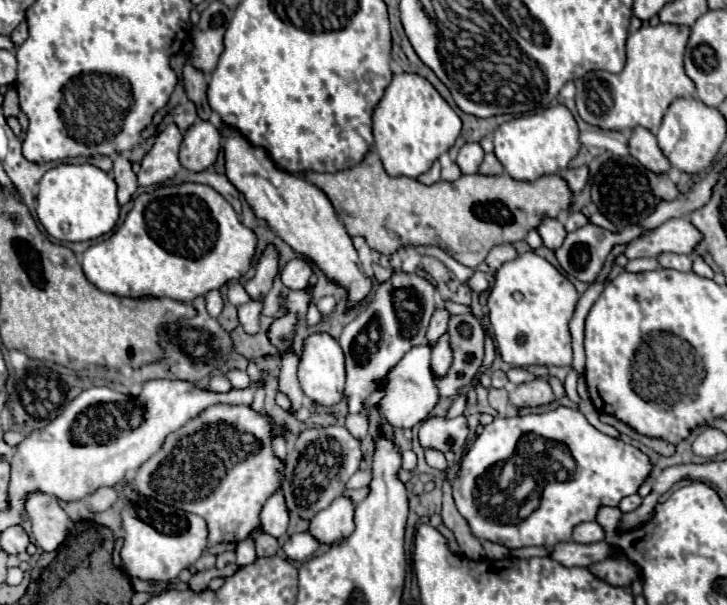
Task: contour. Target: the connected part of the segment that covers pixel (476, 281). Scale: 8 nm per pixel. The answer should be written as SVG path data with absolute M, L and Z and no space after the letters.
M476 271L476 273L466 281L466 285L468 285L468 289L470 289L472 293L482 293L482 291L486 291L486 289L488 289L486 275L484 275L484 273L480 273L480 271Z

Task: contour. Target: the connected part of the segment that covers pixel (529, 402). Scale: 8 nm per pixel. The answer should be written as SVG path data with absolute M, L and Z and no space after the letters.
M534 379L530 383L522 383L518 387L512 387L510 393L510 403L518 409L522 407L540 407L540 405L550 405L554 401L554 393L548 381L544 379Z

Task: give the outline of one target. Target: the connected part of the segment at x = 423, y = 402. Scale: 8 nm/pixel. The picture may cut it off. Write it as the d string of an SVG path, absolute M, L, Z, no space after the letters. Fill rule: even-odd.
M418 345L418 347L412 347L394 369L388 371L390 383L386 389L386 397L380 401L378 409L392 427L412 429L414 425L424 421L430 415L430 411L436 407L440 393L438 393L438 387L436 387L436 381L428 363L430 363L430 347Z

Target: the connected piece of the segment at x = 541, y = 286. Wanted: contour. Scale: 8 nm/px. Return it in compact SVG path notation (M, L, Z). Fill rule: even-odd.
M534 251L502 263L494 273L494 285L488 295L490 331L496 339L502 361L514 367L572 363L572 345L568 321L574 315L578 293L574 285L546 259Z

